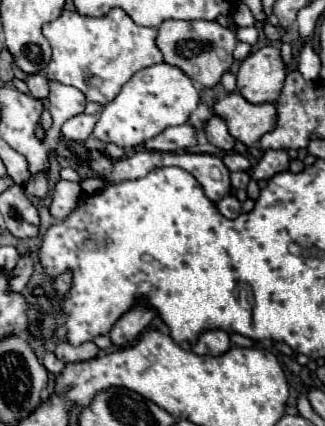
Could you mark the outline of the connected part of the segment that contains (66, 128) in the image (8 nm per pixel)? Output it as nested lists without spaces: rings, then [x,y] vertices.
[[[82,113],[68,119],[64,125],[62,125],[62,135],[68,139],[68,141],[86,141],[90,137],[94,126],[97,122],[95,115],[87,115]]]

